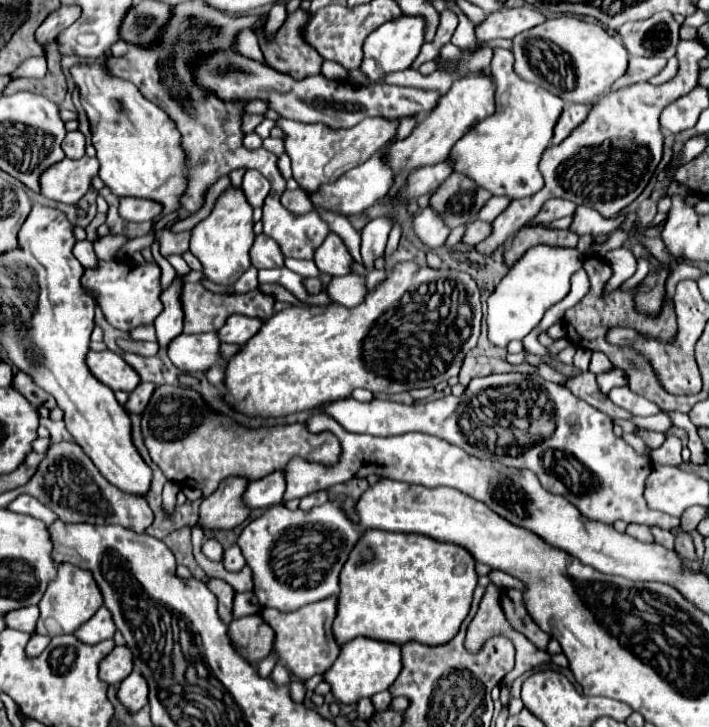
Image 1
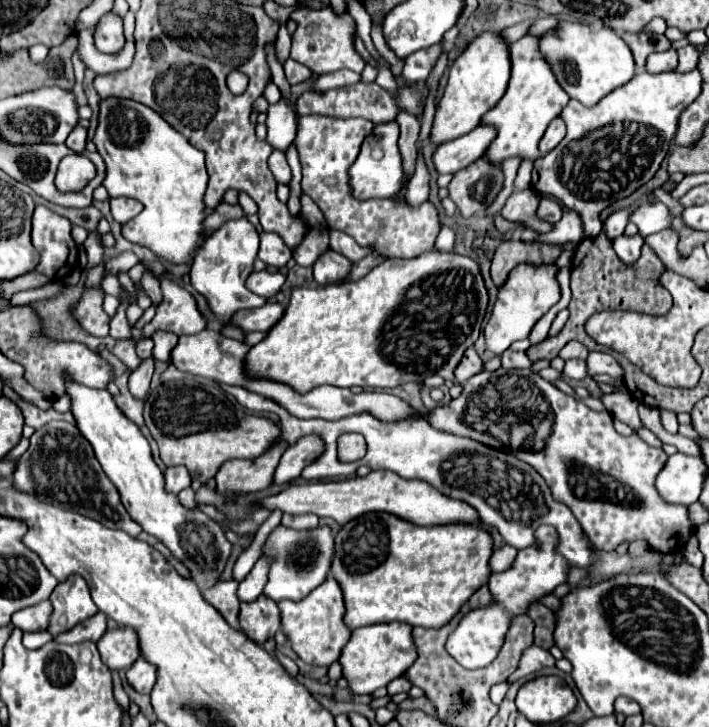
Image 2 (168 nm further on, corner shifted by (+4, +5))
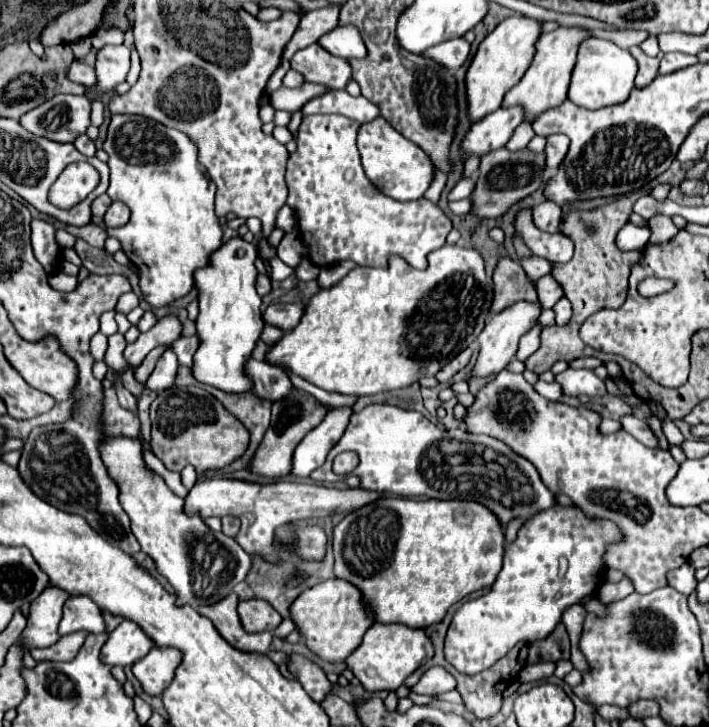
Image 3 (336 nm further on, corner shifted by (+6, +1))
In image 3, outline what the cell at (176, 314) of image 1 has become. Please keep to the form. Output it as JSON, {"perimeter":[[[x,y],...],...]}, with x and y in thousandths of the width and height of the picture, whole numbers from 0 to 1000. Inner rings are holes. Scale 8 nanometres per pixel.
{"perimeter":[[[237,480],[237,483],[226,491],[226,497],[223,497],[220,508],[214,510],[214,516],[209,519],[206,535],[217,538],[217,541],[228,541],[228,538],[234,538],[234,535],[240,535],[240,532],[245,530],[248,516],[251,516],[251,494],[248,494],[248,488]]]}

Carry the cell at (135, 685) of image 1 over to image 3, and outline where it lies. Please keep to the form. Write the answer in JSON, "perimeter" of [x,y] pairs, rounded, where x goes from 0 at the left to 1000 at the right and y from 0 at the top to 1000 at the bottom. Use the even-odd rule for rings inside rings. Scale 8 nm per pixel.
{"perimeter":[[[217,890],[203,906],[186,915],[186,926],[209,956],[228,956],[228,950],[245,934],[245,923],[257,909],[254,901],[257,898],[251,893]]]}

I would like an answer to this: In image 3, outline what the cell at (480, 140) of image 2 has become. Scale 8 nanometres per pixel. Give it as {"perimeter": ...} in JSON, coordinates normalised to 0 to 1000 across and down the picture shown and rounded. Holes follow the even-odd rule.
{"perimeter":[[[705,147],[702,153],[671,166],[652,194],[654,216],[683,213],[694,205],[705,205],[717,197],[725,177],[739,166],[739,147]]]}

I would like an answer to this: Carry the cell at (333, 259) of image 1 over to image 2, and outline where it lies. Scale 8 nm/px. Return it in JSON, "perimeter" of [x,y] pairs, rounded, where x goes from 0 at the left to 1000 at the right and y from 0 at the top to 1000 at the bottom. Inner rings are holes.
{"perimeter":[[[437,315],[432,320],[429,331],[412,348],[415,348],[415,356],[420,365],[440,367],[457,345],[463,345],[463,318]]]}

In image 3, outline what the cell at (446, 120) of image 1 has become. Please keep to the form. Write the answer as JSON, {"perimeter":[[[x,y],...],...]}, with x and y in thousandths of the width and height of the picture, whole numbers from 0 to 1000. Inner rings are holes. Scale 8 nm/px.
{"perimeter":[[[722,21],[714,23],[674,65],[674,73],[666,81],[666,89],[657,100],[657,125],[660,125],[660,155],[666,166],[685,161],[688,155],[705,150],[711,131],[739,106],[745,98],[753,76],[756,76],[756,56],[764,45],[764,29],[742,23],[742,21]]]}

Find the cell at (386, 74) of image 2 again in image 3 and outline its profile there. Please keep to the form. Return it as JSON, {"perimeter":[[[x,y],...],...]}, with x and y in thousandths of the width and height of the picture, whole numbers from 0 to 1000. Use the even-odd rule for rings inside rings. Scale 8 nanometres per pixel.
{"perimeter":[[[496,34],[491,37],[474,37],[471,43],[454,48],[449,54],[449,59],[468,76],[474,78],[513,78],[516,67],[513,59],[508,56],[508,45],[502,45],[502,40],[496,40]]]}

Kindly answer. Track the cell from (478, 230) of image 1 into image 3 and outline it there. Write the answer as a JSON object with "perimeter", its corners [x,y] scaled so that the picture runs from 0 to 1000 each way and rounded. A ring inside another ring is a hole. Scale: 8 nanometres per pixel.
{"perimeter":[[[770,276],[753,285],[753,309],[762,318],[784,320],[790,312],[790,298],[793,298],[793,287],[781,276]]]}

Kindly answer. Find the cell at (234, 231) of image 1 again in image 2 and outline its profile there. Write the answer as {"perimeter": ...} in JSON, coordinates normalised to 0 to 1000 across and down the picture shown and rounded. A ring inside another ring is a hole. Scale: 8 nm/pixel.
{"perimeter":[[[344,296],[341,301],[319,304],[310,315],[291,323],[282,343],[274,351],[274,362],[268,370],[271,392],[279,403],[285,403],[293,411],[296,425],[316,442],[316,447],[324,444],[324,436],[336,425],[370,422],[377,415],[372,409],[364,409],[355,400],[350,400],[344,392],[350,378],[355,376],[361,345],[364,345],[364,318]]]}

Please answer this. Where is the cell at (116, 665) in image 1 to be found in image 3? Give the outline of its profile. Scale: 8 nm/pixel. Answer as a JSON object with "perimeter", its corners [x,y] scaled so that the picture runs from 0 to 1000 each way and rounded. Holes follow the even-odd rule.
{"perimeter":[[[175,851],[147,884],[141,906],[152,915],[189,915],[217,890],[212,876],[189,857]]]}

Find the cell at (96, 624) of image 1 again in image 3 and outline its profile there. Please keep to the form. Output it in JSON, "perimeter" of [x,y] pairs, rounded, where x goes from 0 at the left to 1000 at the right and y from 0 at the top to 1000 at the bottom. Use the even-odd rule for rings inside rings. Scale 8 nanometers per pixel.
{"perimeter":[[[107,868],[102,873],[90,873],[79,887],[62,890],[62,893],[45,893],[45,904],[51,909],[102,909],[113,893],[113,887],[118,884],[118,876],[124,871],[118,868]]]}

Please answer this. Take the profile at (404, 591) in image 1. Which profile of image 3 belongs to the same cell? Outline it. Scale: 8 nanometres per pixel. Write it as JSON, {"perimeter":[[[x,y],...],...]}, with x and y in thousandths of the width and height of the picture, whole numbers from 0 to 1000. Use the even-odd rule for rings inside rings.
{"perimeter":[[[539,681],[533,689],[494,703],[471,725],[471,788],[494,799],[530,840],[536,857],[567,857],[598,865],[621,857],[629,840],[652,821],[697,802],[708,783],[711,728],[697,706],[671,689],[584,689],[556,681]]]}

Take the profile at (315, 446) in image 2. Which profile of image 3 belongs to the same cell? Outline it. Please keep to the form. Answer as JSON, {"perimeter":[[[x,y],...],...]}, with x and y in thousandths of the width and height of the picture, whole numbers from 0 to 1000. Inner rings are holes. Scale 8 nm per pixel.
{"perimeter":[[[496,560],[468,563],[457,574],[457,579],[423,607],[415,623],[415,645],[412,645],[417,656],[434,656],[443,645],[449,645],[457,637],[468,612],[474,612],[474,607],[485,598],[494,571]]]}

